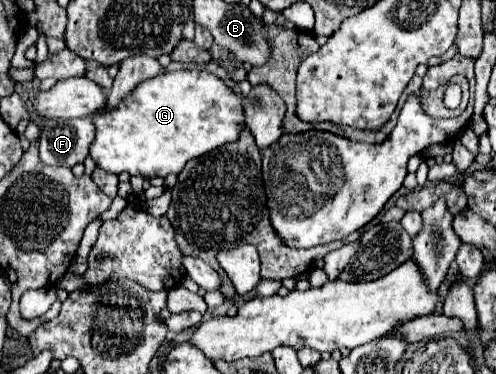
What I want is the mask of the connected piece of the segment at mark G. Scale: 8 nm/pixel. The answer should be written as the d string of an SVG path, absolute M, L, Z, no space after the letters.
M194 69L194 71L160 73L158 77L140 83L136 91L128 95L124 103L120 103L120 107L94 119L96 137L90 145L90 157L96 161L96 165L100 165L104 171L110 173L128 171L130 175L140 175L144 178L166 177L170 173L178 175L190 159L206 155L208 151L214 151L216 147L232 143L240 137L240 131L246 127L244 123L246 115L242 103L244 95L234 93L220 77L216 77L210 71Z

